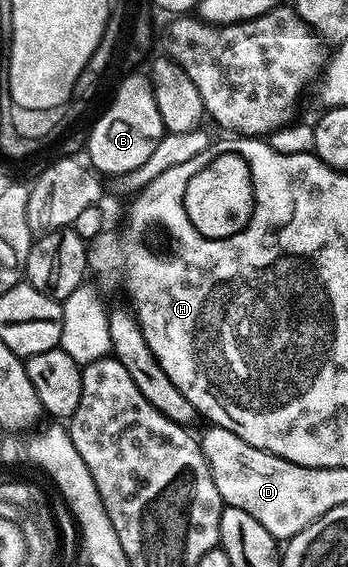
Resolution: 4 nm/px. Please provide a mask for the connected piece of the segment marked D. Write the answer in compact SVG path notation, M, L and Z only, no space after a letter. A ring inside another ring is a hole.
M217 427L207 428L206 434L201 434L200 444L208 467L212 471L212 479L216 483L216 491L220 491L223 506L239 509L247 513L263 534L275 539L289 539L295 537L304 527L308 527L314 521L308 519L308 513L292 513L292 477L310 477L310 467L304 467L300 463L292 463L280 455L272 455L263 449L252 447L240 439L240 435L232 435L232 431Z

